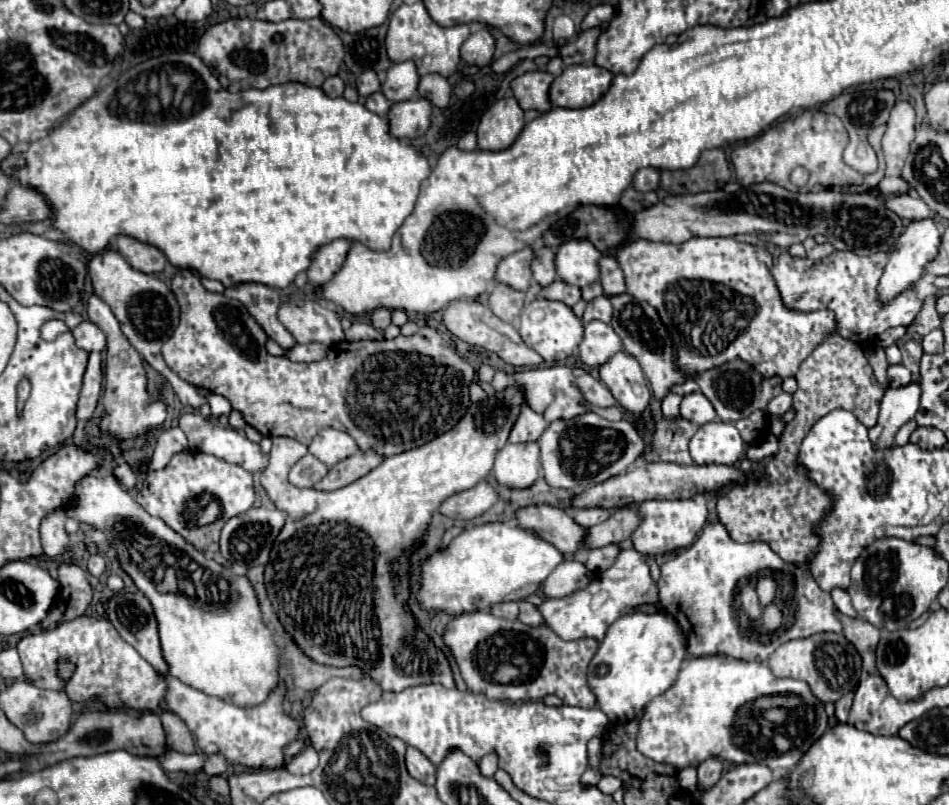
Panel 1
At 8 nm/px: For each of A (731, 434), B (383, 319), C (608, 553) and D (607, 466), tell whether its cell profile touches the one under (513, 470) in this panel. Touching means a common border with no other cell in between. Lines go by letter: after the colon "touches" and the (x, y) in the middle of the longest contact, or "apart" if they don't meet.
A: apart
B: apart
C: apart
D: touches (539, 457)

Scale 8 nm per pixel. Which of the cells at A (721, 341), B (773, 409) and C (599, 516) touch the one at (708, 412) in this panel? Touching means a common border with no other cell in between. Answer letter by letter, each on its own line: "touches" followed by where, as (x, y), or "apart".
A: apart
B: apart
C: apart

